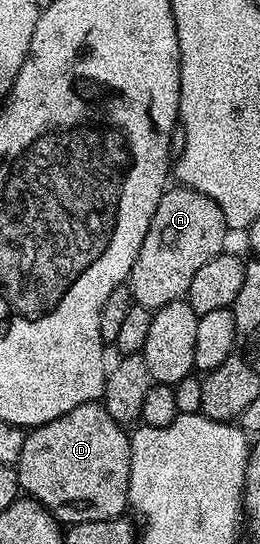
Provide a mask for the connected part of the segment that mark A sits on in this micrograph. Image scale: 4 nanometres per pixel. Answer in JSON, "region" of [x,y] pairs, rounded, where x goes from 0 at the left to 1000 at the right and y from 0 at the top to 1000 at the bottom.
{"region":[[[673,340],[631,351],[604,377],[604,392],[588,392],[588,403],[573,406],[573,428],[558,428],[558,443],[542,443],[542,465],[527,465],[527,480],[504,496],[496,529],[508,551],[531,563],[592,568],[650,561],[650,553],[669,550],[708,548],[727,531],[727,517],[742,517],[758,494],[773,494],[788,480],[819,480],[819,472],[862,467],[873,408],[881,403],[862,382],[842,381],[827,366],[788,362],[735,344]]]}

